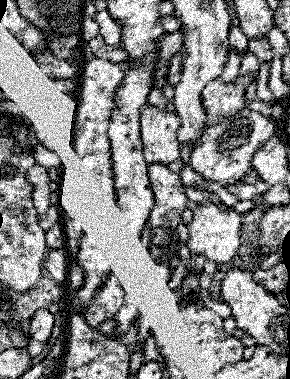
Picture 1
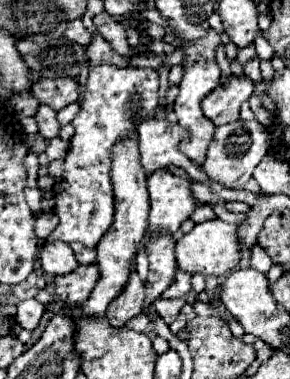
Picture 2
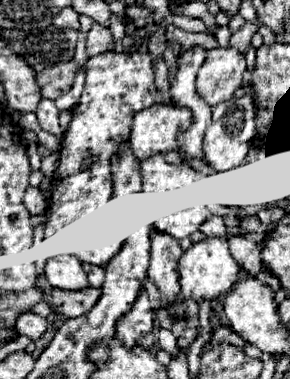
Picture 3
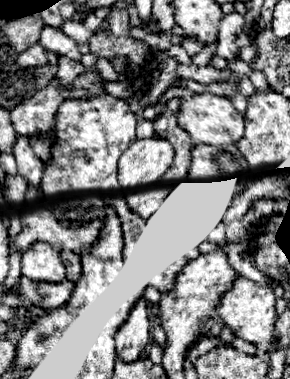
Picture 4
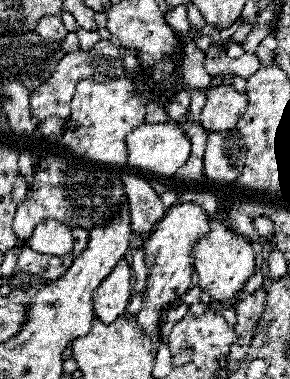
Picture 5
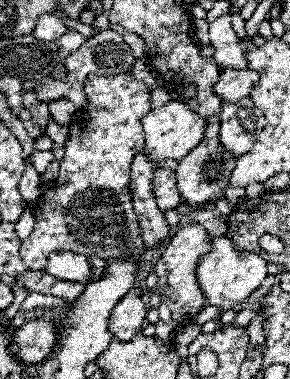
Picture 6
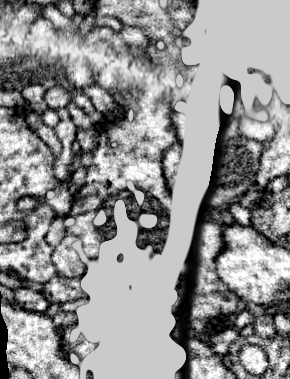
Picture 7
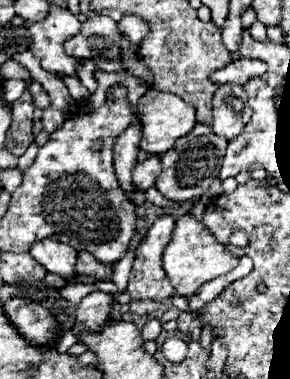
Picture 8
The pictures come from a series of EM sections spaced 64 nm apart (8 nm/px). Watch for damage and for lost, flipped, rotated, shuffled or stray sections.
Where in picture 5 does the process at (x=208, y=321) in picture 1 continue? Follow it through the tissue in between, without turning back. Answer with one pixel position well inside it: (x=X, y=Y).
(x=209, y=336)

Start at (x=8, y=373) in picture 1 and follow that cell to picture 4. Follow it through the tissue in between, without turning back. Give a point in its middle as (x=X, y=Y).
(x=1, y=353)

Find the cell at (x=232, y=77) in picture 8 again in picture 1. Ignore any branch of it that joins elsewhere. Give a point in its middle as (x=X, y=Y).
(x=224, y=101)

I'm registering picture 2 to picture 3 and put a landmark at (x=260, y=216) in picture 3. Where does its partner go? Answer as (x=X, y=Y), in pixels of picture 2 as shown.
(x=253, y=198)

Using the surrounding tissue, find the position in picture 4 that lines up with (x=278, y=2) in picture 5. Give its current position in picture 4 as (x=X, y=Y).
(x=257, y=11)

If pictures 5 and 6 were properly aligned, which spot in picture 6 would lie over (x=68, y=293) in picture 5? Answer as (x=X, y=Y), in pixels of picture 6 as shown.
(x=85, y=315)

